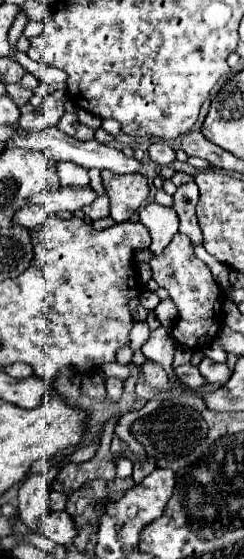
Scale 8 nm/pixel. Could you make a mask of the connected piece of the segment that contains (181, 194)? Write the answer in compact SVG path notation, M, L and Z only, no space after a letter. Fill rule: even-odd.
M194 181L184 183L174 193L174 211L180 219L180 233L190 237L192 243L202 243L202 233L196 221L196 203L198 203L198 187Z

